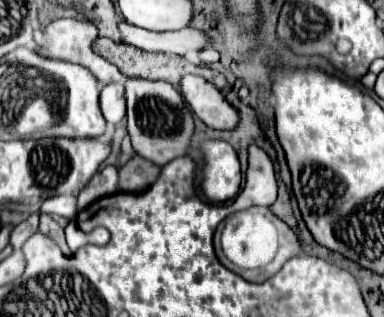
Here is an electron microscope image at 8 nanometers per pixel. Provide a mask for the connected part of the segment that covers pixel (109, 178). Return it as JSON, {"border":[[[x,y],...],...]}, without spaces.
{"border":[[[108,165],[108,167],[104,167],[100,173],[96,173],[92,177],[92,181],[88,183],[86,189],[80,191],[80,195],[78,195],[78,209],[82,211],[84,207],[94,203],[96,199],[106,197],[106,195],[114,195],[116,191],[118,191],[118,169]]]}

